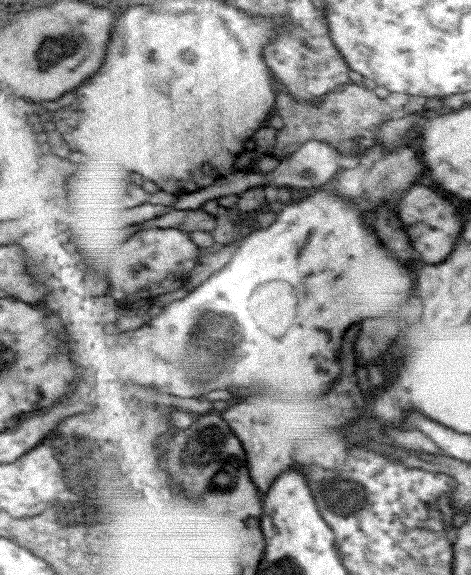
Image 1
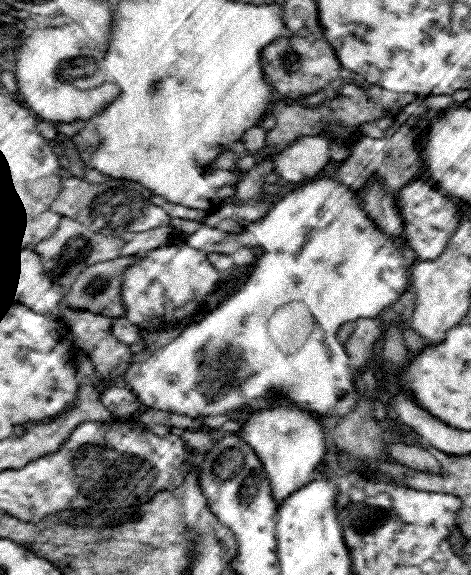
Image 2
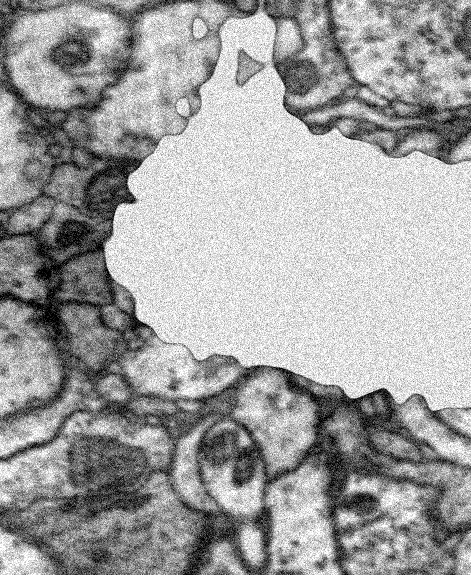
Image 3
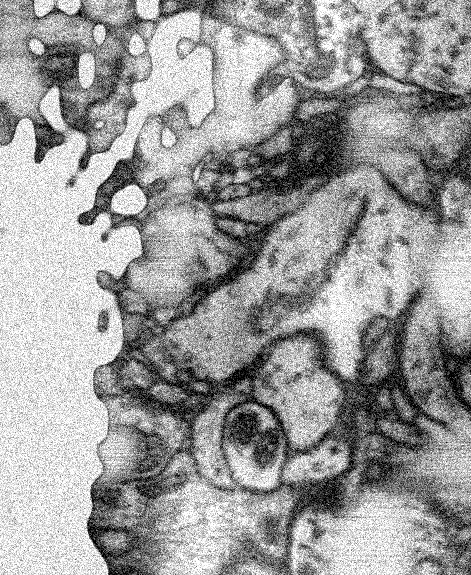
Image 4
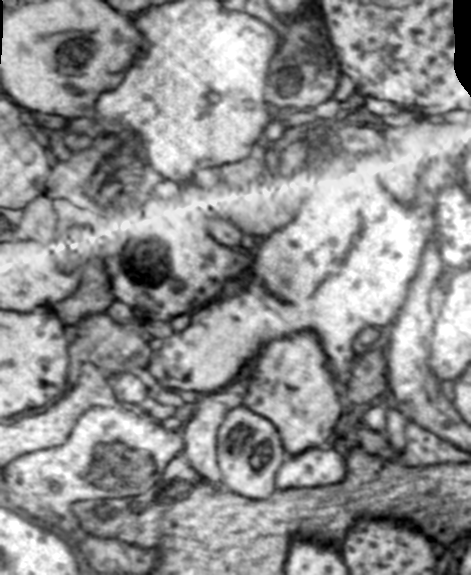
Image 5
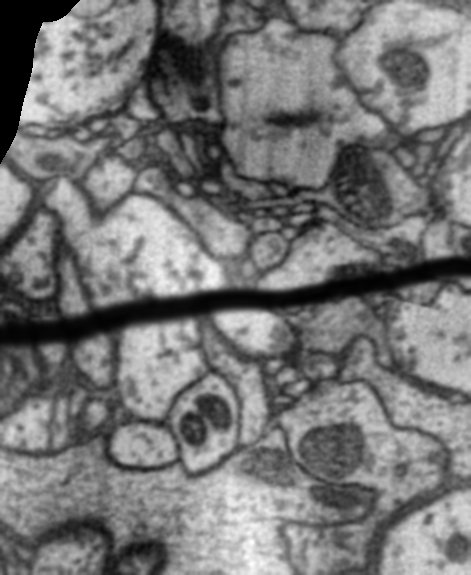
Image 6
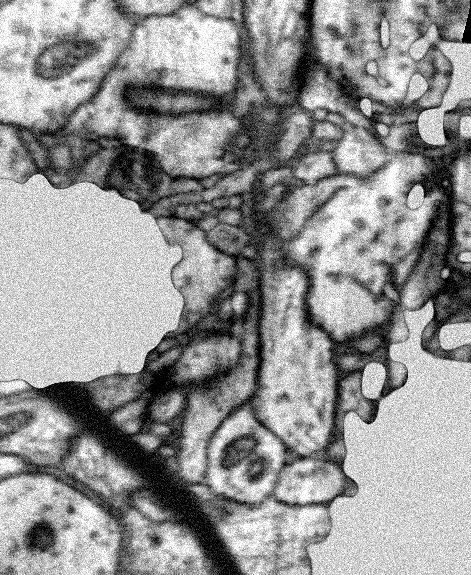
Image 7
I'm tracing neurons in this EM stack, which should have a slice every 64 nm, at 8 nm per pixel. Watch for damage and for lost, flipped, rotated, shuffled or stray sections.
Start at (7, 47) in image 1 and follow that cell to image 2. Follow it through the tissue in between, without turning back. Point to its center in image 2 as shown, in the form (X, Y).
(39, 56)

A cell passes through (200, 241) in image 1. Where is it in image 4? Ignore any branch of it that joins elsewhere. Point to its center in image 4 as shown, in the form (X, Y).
(238, 229)

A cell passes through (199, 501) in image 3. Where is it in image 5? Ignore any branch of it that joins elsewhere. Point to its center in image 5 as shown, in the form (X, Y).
(201, 439)

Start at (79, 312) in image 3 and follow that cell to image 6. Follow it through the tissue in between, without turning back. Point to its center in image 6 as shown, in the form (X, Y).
(336, 323)

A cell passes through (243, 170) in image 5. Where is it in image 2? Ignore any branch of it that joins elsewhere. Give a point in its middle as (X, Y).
(255, 139)

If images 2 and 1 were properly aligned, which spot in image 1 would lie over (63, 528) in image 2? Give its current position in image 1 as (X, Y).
(55, 525)

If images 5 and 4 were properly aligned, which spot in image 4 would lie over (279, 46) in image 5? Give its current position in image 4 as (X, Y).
(270, 59)

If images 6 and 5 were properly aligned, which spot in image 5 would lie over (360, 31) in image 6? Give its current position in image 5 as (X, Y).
(122, 12)

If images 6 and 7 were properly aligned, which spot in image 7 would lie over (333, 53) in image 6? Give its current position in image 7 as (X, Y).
(131, 37)

